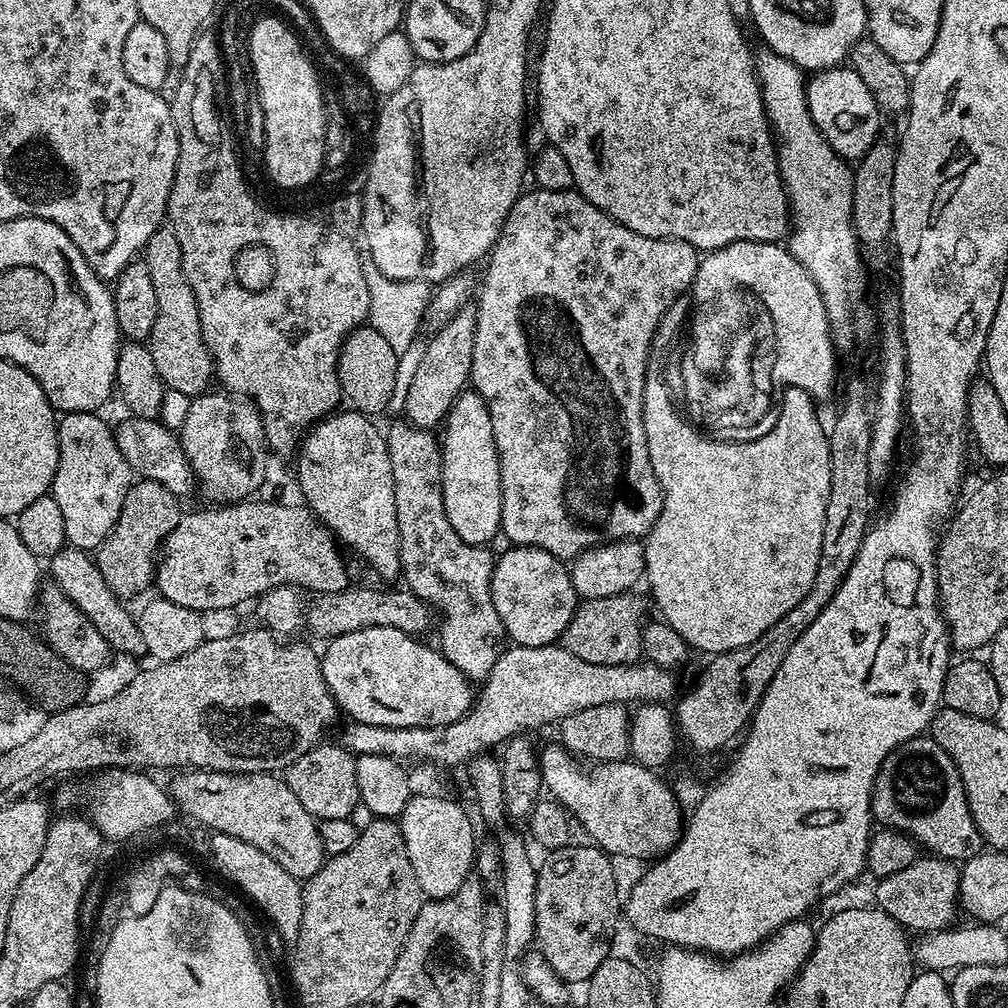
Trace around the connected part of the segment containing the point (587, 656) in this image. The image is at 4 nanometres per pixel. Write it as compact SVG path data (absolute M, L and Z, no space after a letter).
M635 591L623 592L610 598L580 600L576 613L570 618L562 637L562 647L570 654L582 658L582 662L594 662L598 666L635 664L642 656L642 634L649 605L636 596Z

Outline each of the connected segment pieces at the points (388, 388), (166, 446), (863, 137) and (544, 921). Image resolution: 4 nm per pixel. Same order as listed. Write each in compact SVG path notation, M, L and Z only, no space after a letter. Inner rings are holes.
M369 326L355 328L344 344L340 347L338 358L338 378L343 399L348 400L353 409L364 413L369 418L376 415L387 406L396 392L396 371L401 362L393 347L380 334Z
M127 419L122 421L120 425L115 425L114 433L118 450L122 450L122 454L131 466L133 473L137 477L153 480L166 486L166 490L170 490L175 496L187 498L191 494L192 488L194 492L198 481L196 473L192 471L190 462L180 446L177 433L160 423L159 419Z
M837 66L815 73L807 81L806 87L808 109L810 118L814 118L814 126L818 126L826 142L830 142L830 146L838 155L849 162L859 161L881 135L882 113L866 82L862 82L862 78L858 78L858 74L850 66Z
M583 842L577 848L567 846L549 851L544 857L544 865L539 865L536 873L536 893L534 894L534 914L536 915L535 947L546 958L561 979L569 985L583 985L609 956L609 940L618 917L622 912L622 896L616 893L616 872L612 869L613 857L591 843Z

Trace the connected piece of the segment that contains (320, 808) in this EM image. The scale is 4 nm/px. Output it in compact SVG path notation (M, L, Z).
M321 742L311 748L302 758L298 758L283 773L282 779L294 790L298 802L306 806L306 810L317 821L330 818L349 819L354 806L360 803L358 794L358 778L356 774L356 757L340 747L339 743Z

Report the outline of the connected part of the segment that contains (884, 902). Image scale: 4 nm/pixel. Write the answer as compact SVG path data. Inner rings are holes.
M918 858L906 870L898 870L898 874L879 877L875 885L876 901L875 903L890 918L894 918L903 924L905 929L918 932L917 934L937 933L947 929L953 923L956 912L958 916L958 901L960 898L960 868L951 860L941 860L939 858Z

